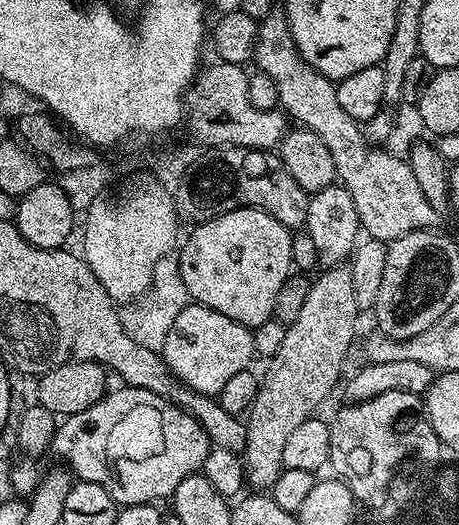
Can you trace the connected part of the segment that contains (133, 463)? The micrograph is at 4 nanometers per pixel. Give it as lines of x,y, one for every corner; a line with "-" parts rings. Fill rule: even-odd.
119,385
116,391
115,388
108,390
102,399
99,399
93,405
89,405
89,409
85,409
85,413
66,416
66,418
58,424
53,451
56,451
59,455
63,455
64,460
62,459
62,462
66,464
76,480
101,485
115,498
116,504
122,505
123,507
132,507
133,505
141,505
142,503
158,504
160,502
159,499
170,500
172,496
174,496
177,485
181,485
181,481
185,481
187,475
194,475
202,468
205,457
211,452
212,446
211,438
205,433
203,425
193,418
188,411
184,411
183,408
178,407
175,403
161,398
157,393
153,393
144,387

